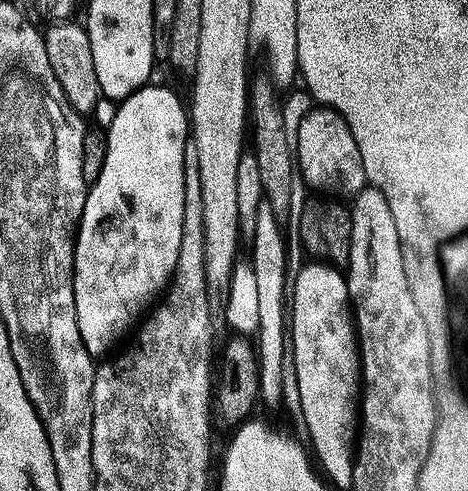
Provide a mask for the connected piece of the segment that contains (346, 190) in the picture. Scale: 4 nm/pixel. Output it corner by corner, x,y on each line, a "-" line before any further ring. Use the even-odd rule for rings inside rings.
315,108
312,114
304,116
299,126
299,142
297,138
297,170
302,181
304,178
323,196
351,200
369,186
357,140
349,124
335,110

